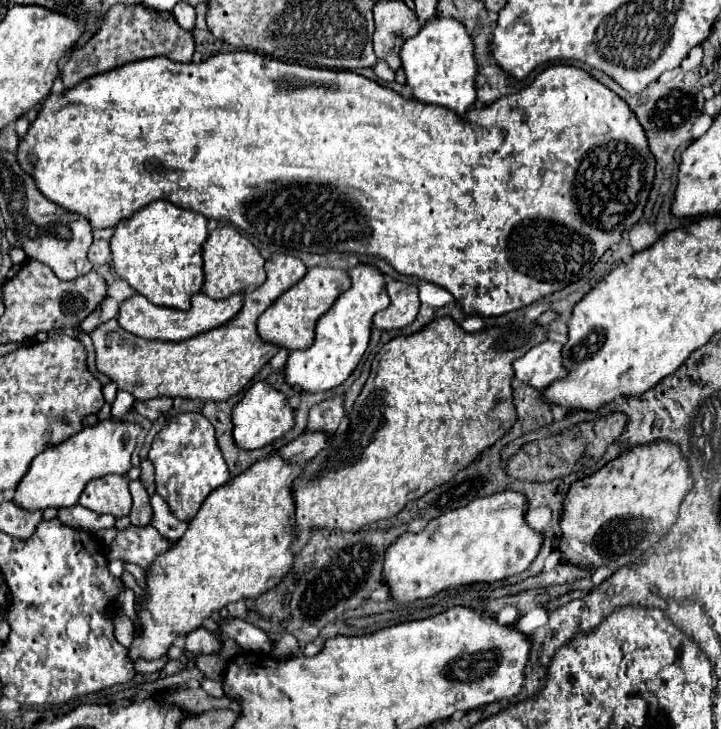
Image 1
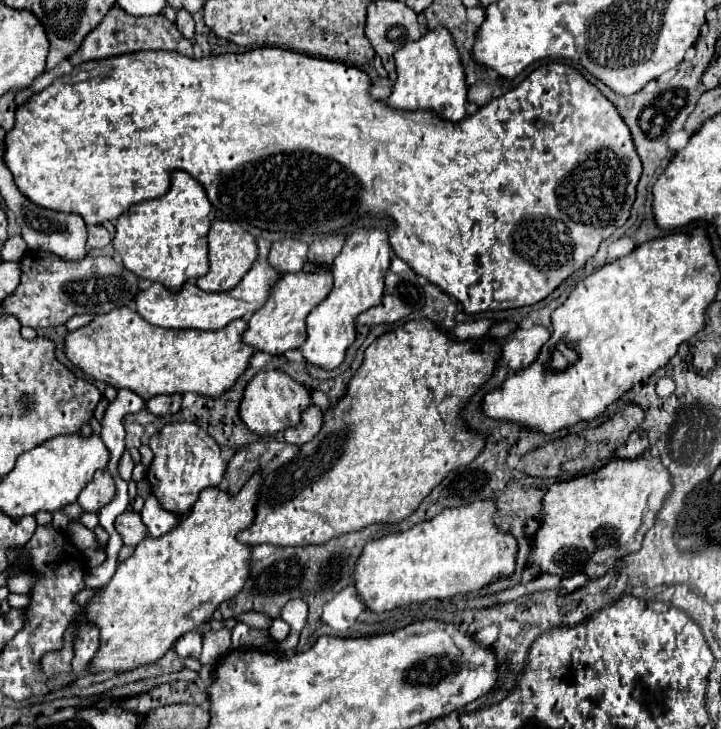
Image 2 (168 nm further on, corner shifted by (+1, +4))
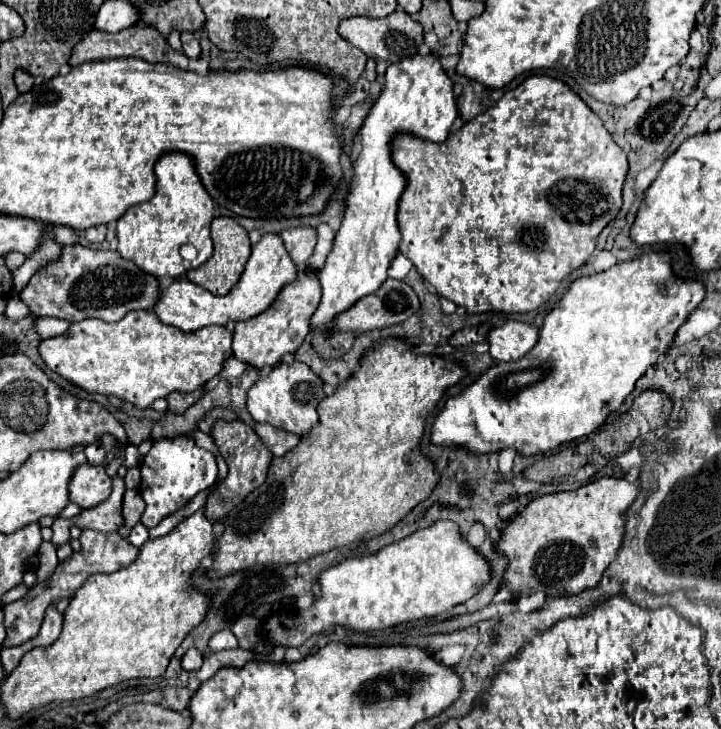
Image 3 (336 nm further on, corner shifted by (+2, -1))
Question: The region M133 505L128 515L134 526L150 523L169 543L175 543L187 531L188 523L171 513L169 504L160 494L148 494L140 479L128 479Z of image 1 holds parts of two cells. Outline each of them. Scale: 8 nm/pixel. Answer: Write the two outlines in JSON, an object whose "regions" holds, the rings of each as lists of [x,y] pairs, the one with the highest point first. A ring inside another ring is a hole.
{"regions":[[[[128,479],[128,487],[133,502],[131,513],[128,515],[131,524],[134,524],[134,526],[146,526],[147,523],[151,523],[152,517],[150,494],[147,493],[140,479]]],[[[160,494],[150,495],[150,503],[152,509],[151,526],[164,536],[169,543],[175,543],[187,531],[188,523],[179,520],[171,513],[169,504]]]]}

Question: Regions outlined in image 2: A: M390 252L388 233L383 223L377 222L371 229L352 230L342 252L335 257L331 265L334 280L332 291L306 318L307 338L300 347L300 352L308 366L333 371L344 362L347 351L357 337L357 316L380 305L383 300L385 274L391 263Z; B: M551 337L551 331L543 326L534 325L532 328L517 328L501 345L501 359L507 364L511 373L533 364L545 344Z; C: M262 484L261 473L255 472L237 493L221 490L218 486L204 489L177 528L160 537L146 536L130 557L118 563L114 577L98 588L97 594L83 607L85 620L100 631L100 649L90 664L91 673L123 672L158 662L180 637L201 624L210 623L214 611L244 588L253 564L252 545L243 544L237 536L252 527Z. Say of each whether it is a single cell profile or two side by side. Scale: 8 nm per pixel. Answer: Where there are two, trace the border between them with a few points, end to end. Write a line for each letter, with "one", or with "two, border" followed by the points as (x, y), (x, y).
A: one
B: one
C: one

